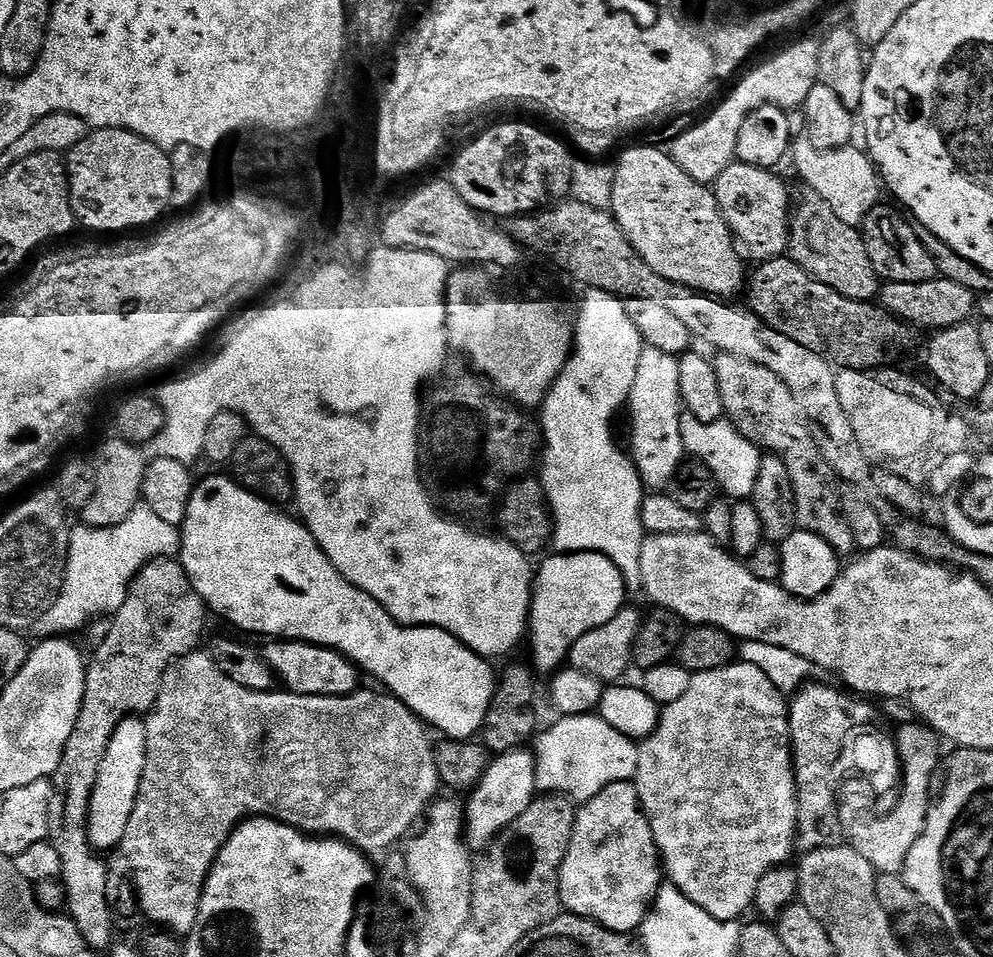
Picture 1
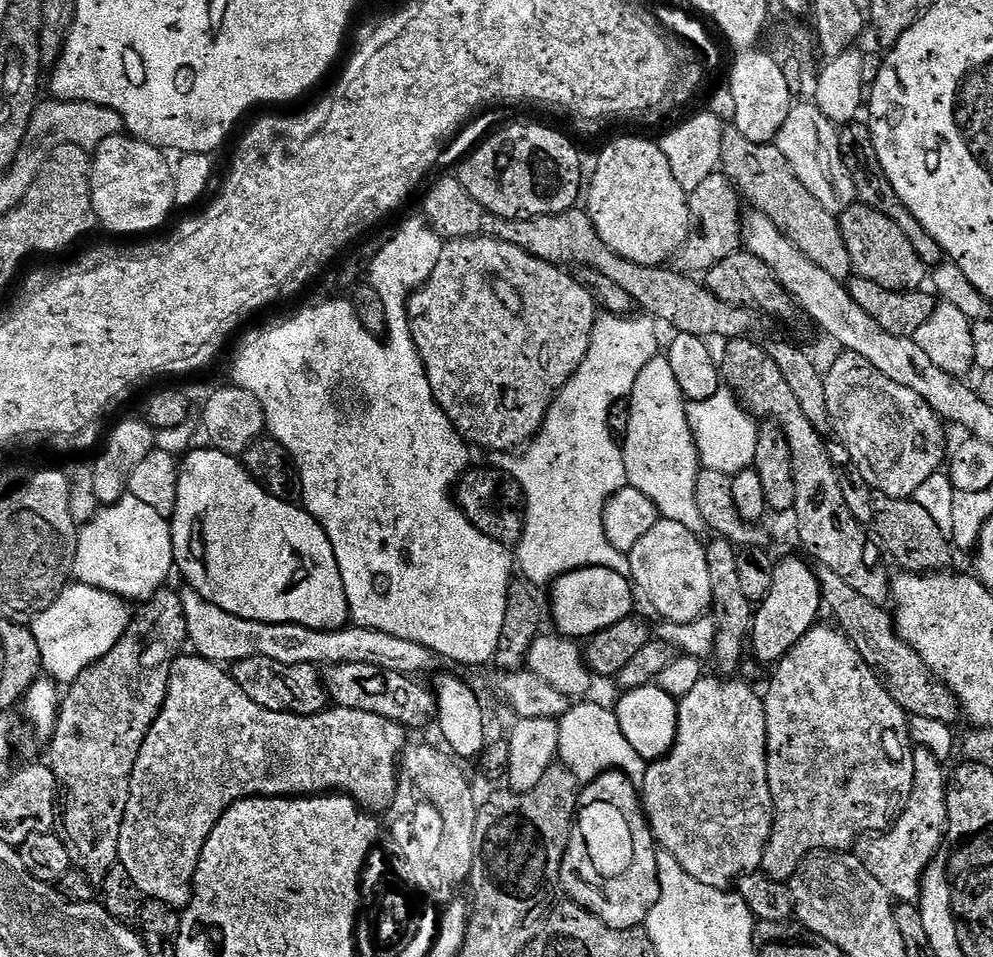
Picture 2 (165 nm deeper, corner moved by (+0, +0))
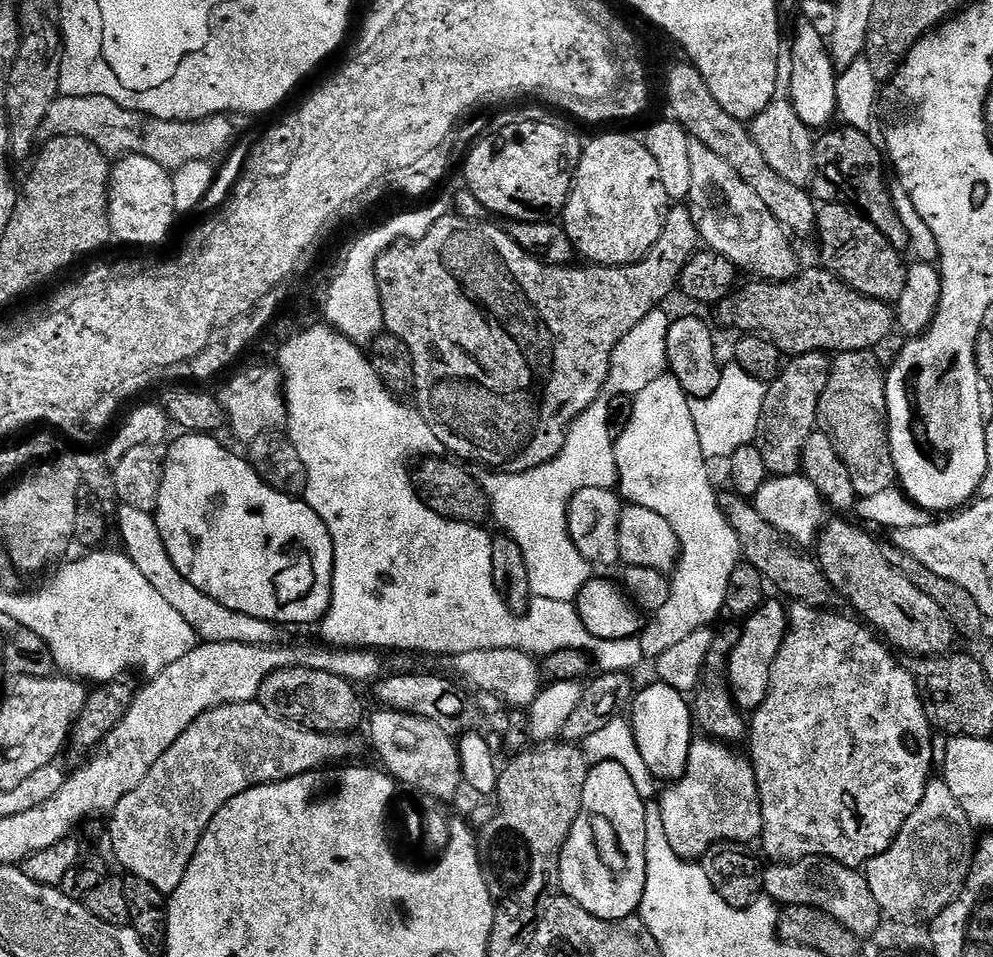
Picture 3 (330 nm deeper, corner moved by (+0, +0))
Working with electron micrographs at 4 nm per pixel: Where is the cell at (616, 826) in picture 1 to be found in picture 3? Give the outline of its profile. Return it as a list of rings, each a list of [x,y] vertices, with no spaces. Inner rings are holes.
[[[602,760],[593,763],[588,770],[588,777],[586,778],[586,786],[582,790],[582,806],[578,818],[574,822],[574,826],[568,835],[566,846],[560,855],[560,875],[558,877],[558,884],[561,884],[563,895],[569,896],[574,902],[578,902],[578,906],[582,906],[582,910],[590,910],[590,914],[594,914],[603,920],[625,920],[628,916],[637,915],[640,911],[640,903],[644,897],[646,890],[646,874],[648,867],[646,866],[646,818],[649,814],[649,809],[644,808],[646,804],[645,797],[641,796],[638,789],[636,789],[636,779],[632,777],[626,770],[626,766],[622,766],[618,762],[610,762],[609,760]]]

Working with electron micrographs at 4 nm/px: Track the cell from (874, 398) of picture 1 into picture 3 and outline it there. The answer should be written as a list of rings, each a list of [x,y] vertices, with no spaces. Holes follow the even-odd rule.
[[[871,351],[839,353],[832,361],[832,373],[828,375],[828,385],[822,394],[820,403],[820,416],[823,423],[824,420],[828,423],[827,431],[850,470],[850,478],[854,482],[857,497],[882,494],[882,490],[893,487],[894,481],[897,479],[888,437],[886,372],[883,367],[880,369],[879,362],[872,356],[875,355]]]

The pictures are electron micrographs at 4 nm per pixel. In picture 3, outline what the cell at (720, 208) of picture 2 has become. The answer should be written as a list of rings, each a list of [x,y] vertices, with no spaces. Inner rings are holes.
[[[672,206],[664,217],[664,229],[658,242],[654,242],[651,250],[635,264],[622,264],[619,268],[607,266],[559,268],[543,264],[541,260],[522,250],[522,246],[518,246],[518,242],[514,242],[514,238],[510,238],[508,231],[501,225],[499,228],[496,224],[488,223],[484,220],[467,220],[458,214],[451,214],[434,223],[426,236],[420,240],[396,243],[381,254],[376,264],[376,276],[384,311],[384,328],[402,342],[406,342],[406,346],[410,348],[416,375],[415,403],[418,405],[420,415],[424,417],[430,430],[434,430],[438,442],[442,442],[445,450],[461,461],[473,460],[473,465],[476,466],[487,466],[489,469],[501,472],[529,472],[550,462],[559,454],[568,437],[568,429],[574,421],[594,401],[603,397],[612,365],[612,355],[618,342],[622,342],[622,338],[626,338],[626,334],[630,334],[630,330],[638,326],[638,322],[642,322],[650,313],[657,311],[663,305],[660,303],[672,291],[674,293],[677,291],[682,270],[686,262],[690,262],[690,258],[696,255],[702,241],[700,231],[696,229],[696,222],[692,217],[691,207]]]

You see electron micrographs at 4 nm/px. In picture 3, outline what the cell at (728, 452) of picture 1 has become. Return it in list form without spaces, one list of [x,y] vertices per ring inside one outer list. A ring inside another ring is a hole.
[[[729,362],[723,365],[718,390],[714,390],[714,394],[705,400],[692,400],[694,426],[698,430],[698,440],[705,457],[730,458],[742,450],[742,446],[753,443],[759,437],[762,408],[767,394],[765,381],[746,374],[740,364]]]

